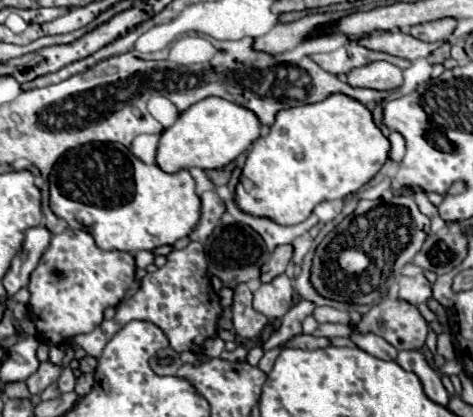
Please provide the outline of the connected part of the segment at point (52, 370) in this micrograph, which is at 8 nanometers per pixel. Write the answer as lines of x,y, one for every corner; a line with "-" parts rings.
50,361
40,363
38,371
26,381
30,393
32,393
32,395
40,395
48,385
52,385
52,383
58,381
60,371
62,371
62,365
54,365
54,363
50,363

